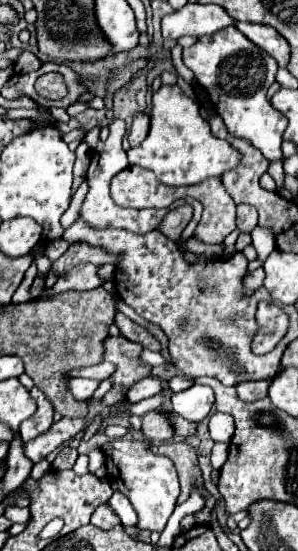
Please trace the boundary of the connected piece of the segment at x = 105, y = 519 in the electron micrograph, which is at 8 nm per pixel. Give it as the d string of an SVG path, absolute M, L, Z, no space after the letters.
M101 505L101 507L97 507L97 511L93 513L91 523L93 523L95 527L99 527L99 529L111 529L111 527L119 525L121 521L119 521L119 517L117 517L107 505Z

